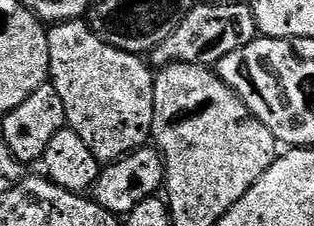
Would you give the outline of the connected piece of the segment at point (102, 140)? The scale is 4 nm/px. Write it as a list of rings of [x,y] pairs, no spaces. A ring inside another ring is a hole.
[[[82,19],[51,24],[46,38],[50,56],[49,84],[56,87],[60,100],[64,102],[68,128],[88,143],[88,151],[92,151],[100,163],[109,163],[119,161],[133,149],[143,148],[154,132],[155,70],[149,64],[146,66],[139,54],[120,51],[104,43],[104,39],[100,39],[100,35],[96,35]]]

